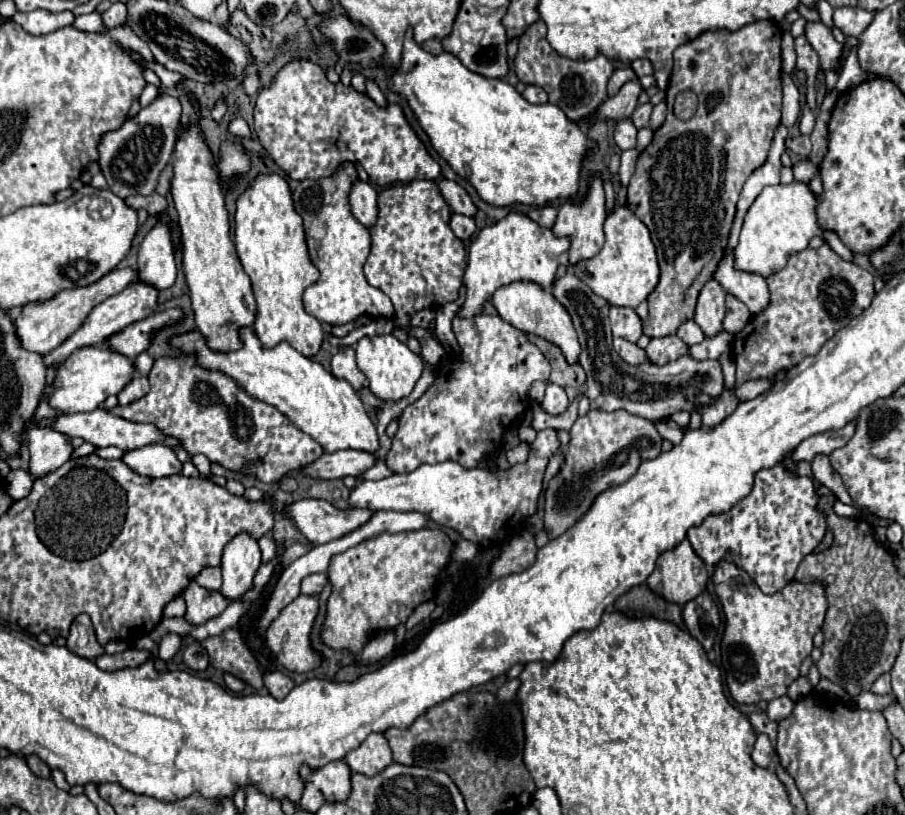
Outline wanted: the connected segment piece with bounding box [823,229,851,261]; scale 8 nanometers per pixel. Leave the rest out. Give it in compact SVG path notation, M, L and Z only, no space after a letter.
M823 229L823 237L825 237L825 241L829 243L829 247L839 255L839 257L843 257L843 259L851 259L851 251L841 243L841 239L831 231L831 229Z

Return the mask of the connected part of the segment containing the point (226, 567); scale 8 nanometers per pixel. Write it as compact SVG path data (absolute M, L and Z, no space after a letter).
M249 533L235 535L223 549L223 595L229 599L239 599L253 585L253 575L257 573L259 565L261 549L257 539Z

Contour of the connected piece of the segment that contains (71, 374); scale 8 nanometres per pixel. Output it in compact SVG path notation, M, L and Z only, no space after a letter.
M81 347L65 363L57 367L53 391L49 395L49 405L59 413L79 413L93 411L103 405L109 395L117 395L133 377L133 363L119 353L107 351L105 347Z

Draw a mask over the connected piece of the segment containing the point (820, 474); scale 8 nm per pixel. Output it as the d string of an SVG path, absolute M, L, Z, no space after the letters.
M815 457L815 461L811 461L811 467L813 467L813 477L819 481L819 483L823 483L823 485L827 485L829 489L833 489L833 491L843 491L843 481L841 481L841 477L835 473L835 469L831 467L831 463L829 463L829 457Z

